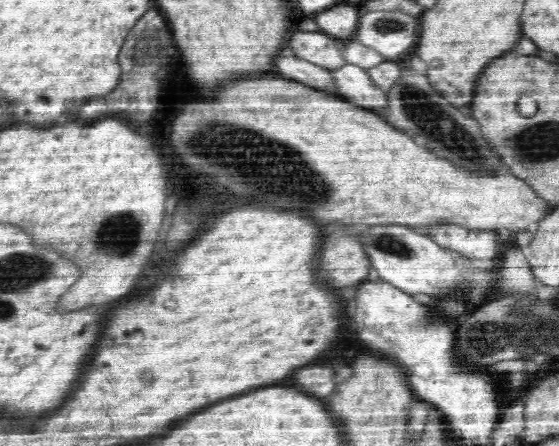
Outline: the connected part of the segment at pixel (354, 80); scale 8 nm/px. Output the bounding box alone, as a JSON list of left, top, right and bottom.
[334,64,388,108]

